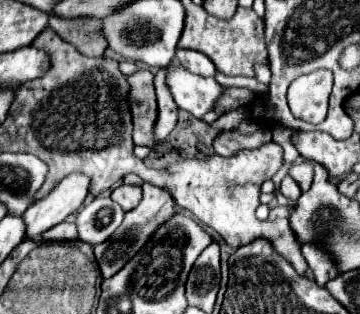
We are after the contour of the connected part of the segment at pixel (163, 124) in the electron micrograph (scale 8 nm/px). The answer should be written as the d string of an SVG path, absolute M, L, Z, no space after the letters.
M159 70L155 74L155 92L157 92L157 122L153 130L153 138L165 140L171 130L177 124L177 104L173 104L173 98L169 96L169 90L165 88L165 70Z

